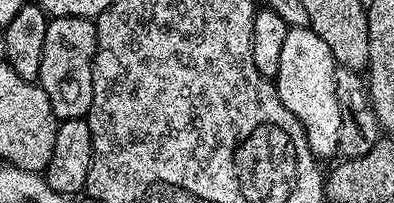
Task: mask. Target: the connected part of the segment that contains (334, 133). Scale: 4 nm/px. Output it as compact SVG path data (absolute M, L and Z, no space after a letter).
M290 28L286 40L283 42L283 51L279 54L279 70L275 77L277 88L319 88L319 158L336 157L339 146L339 98L335 94L335 74L339 65L334 60L331 50L327 50L327 42L319 38L312 28Z

